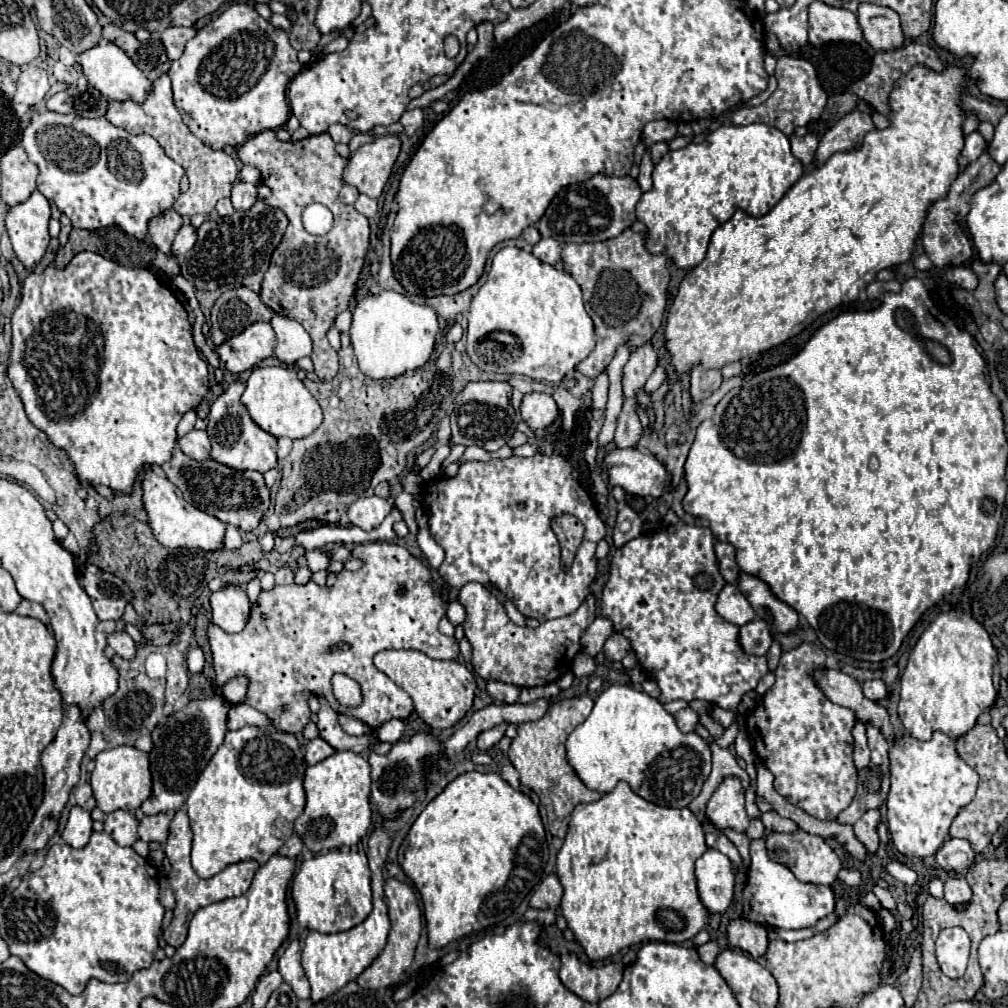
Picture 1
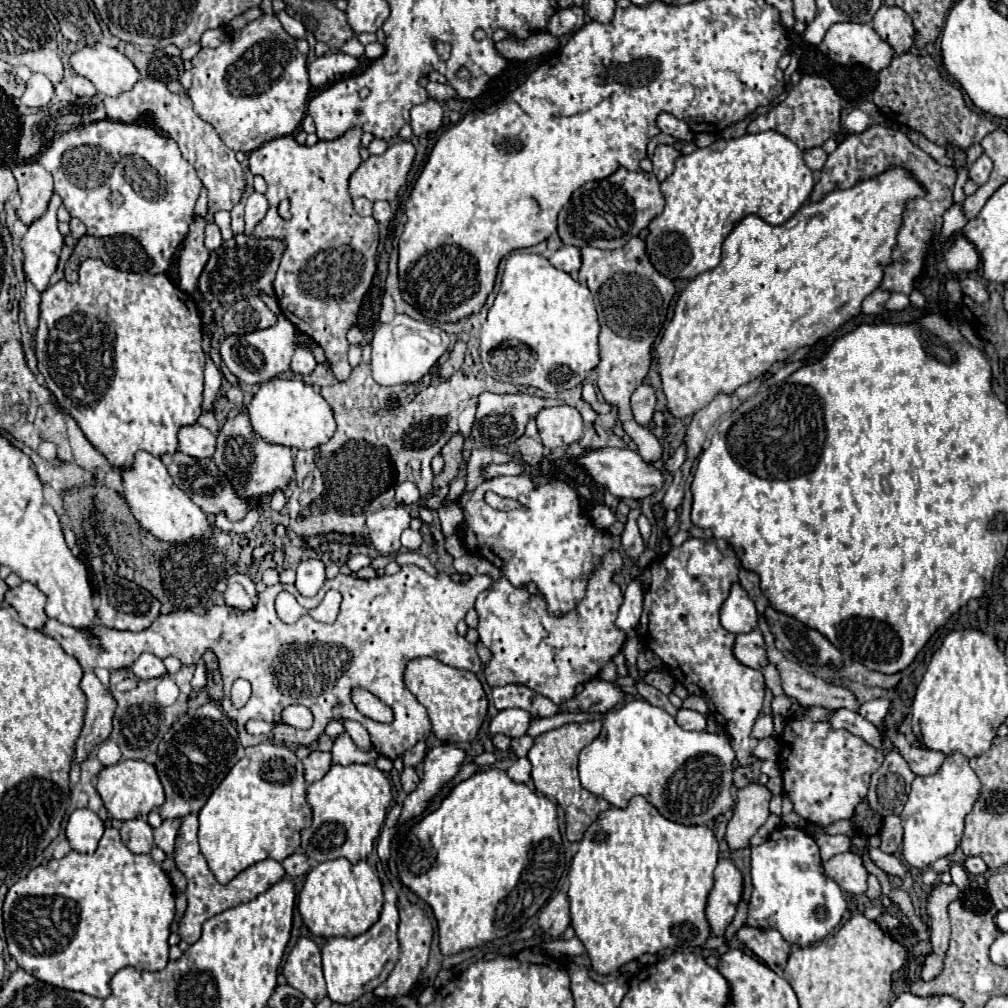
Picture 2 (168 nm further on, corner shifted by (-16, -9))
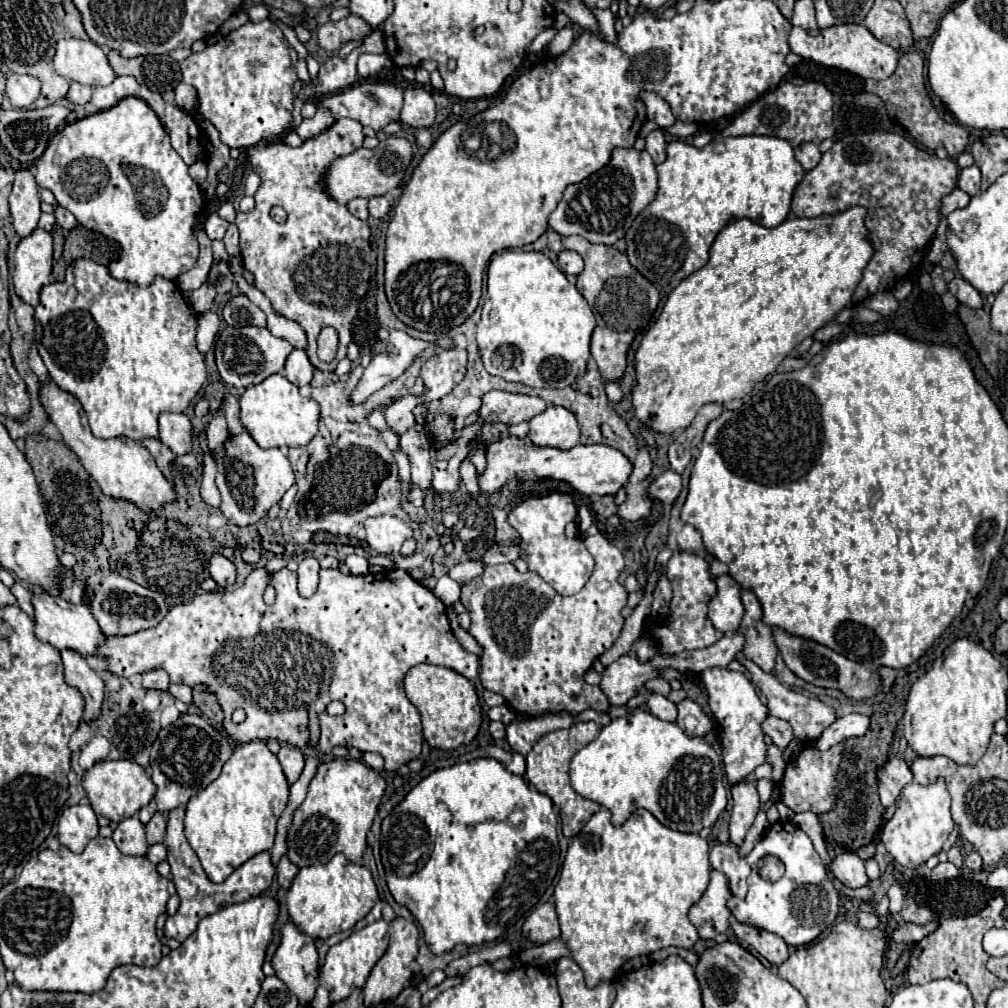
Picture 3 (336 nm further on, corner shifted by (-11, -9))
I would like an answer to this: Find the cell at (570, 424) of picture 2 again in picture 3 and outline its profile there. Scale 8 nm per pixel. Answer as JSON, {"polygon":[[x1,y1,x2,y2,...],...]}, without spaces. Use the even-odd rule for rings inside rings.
{"polygon":[[549,405,543,413,529,421,529,427,529,441,537,447,571,449,579,443,577,419,565,407]]}

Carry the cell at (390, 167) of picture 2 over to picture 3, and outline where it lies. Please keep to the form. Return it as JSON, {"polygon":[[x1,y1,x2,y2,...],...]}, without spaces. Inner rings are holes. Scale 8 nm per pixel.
{"polygon":[[387,137,375,149,357,149,355,153,347,157,339,157,331,163,325,175,327,193,343,205,355,197,371,199,377,195,385,195,401,183,411,159,413,159,411,143,403,137]]}

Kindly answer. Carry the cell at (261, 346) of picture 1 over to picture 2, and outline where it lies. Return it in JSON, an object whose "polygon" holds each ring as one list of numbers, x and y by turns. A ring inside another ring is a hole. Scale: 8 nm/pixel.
{"polygon":[[280,315,278,323,268,329,252,331,246,335,228,335,220,345,220,355,226,367,244,383,264,383,276,375,290,369,290,359,294,355,294,325]]}

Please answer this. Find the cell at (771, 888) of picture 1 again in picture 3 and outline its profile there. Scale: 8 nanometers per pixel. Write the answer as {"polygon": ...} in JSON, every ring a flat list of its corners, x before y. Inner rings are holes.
{"polygon":[[773,823,745,859,737,855,737,847,733,843,719,843,711,849,711,865,713,869,723,871,729,879,733,895,727,905,735,919,745,925,775,933,783,937,787,945,797,947,811,943,837,917,839,893,827,879,825,867,813,847,813,841,795,823],[765,855,775,855,785,865,785,875,775,883,763,881,757,873,757,861]]}

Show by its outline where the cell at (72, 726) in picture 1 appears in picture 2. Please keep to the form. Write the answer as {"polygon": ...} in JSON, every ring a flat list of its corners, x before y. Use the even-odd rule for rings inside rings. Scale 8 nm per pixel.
{"polygon":[[84,671,84,677,80,681,80,689,84,691,88,699,88,709,84,717,82,733,76,741,76,761,82,763,94,745,102,743,110,731,112,731,112,717,116,709,116,701,112,693,100,683,100,679,94,675,94,671]]}

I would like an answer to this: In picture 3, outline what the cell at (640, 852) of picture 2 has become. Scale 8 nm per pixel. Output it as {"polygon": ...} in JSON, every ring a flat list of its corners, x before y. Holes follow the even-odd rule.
{"polygon":[[601,809,599,813,595,813,587,825,579,831,579,835,573,837,567,855,565,855,565,863,561,869,561,877,559,883,555,885,555,909,559,915,559,923,561,923,561,939,567,943,567,947,571,949,573,959,577,961,577,965,583,969,585,973,585,981,589,987,599,985,601,981,607,981,615,975,615,971,633,957,639,955,651,955,653,951,659,951,663,947,683,947,683,949,693,949,695,941,699,939,699,933,695,929,695,925,689,921,689,909,701,899,701,895,705,893,707,885,709,885,709,871,711,871,711,861,709,861,709,843,699,835,699,833,681,833,681,831,673,831,665,825,661,825,647,809,637,809,633,811,633,815,619,827,611,825,611,813,607,809]]}

